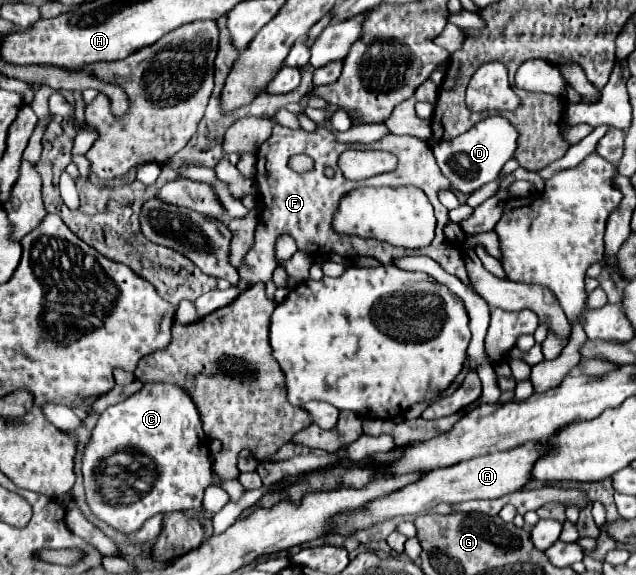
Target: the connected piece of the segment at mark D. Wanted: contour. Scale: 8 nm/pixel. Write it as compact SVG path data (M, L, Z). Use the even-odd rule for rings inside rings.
M488 116L474 124L468 132L452 138L452 142L438 142L432 150L442 174L450 180L452 190L472 193L483 185L495 180L502 170L502 166L514 158L518 134L516 128L504 116ZM470 178L474 178L472 191L470 191ZM464 180L464 182L462 182Z

